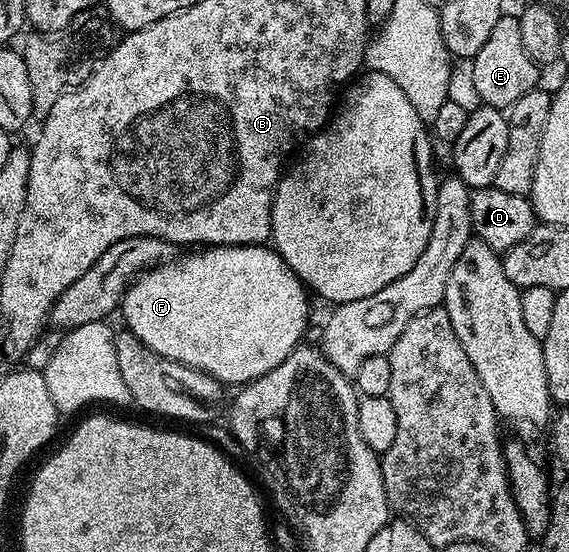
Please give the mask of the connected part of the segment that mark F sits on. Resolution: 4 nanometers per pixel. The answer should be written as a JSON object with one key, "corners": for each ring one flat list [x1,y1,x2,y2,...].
{"corners":[[269,245,207,246,195,249,193,252,183,253,175,258,173,262,165,262,159,266,153,266,152,269,145,270,143,274,139,274,126,290,126,295,122,297,120,315,122,314,123,320,126,321,125,329,129,333,135,334,152,352,156,352,173,362,179,362,185,366,202,370,205,374,212,375,212,377,217,378,223,384,229,384,229,382,245,384,256,381,258,378,263,377,265,373,272,371,293,350,299,347,303,341,302,333,306,330,306,321,310,318,310,302,306,299,306,294,308,295,308,290,304,283,295,276,292,268,288,268,288,264,280,257,278,251]]}

